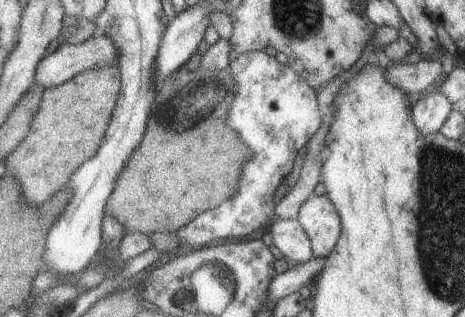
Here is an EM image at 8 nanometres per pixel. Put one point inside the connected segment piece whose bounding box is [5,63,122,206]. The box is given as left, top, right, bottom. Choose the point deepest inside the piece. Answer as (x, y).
(74, 118)

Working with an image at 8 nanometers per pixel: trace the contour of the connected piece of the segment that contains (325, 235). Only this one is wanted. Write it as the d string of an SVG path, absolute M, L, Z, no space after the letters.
M310 194L299 210L299 221L311 240L314 257L327 258L342 234L342 222L328 195Z

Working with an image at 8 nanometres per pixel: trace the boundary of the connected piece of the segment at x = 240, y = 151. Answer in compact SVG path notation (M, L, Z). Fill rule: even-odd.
M182 67L166 78L150 106L145 138L126 162L126 168L118 176L117 186L106 203L106 211L120 222L123 231L130 230L131 236L135 232L149 236L153 232L175 232L203 212L218 208L238 190L242 166L252 158L252 152L238 132L226 124L226 114L234 98L236 84L228 67L218 72L204 68L192 72Z

